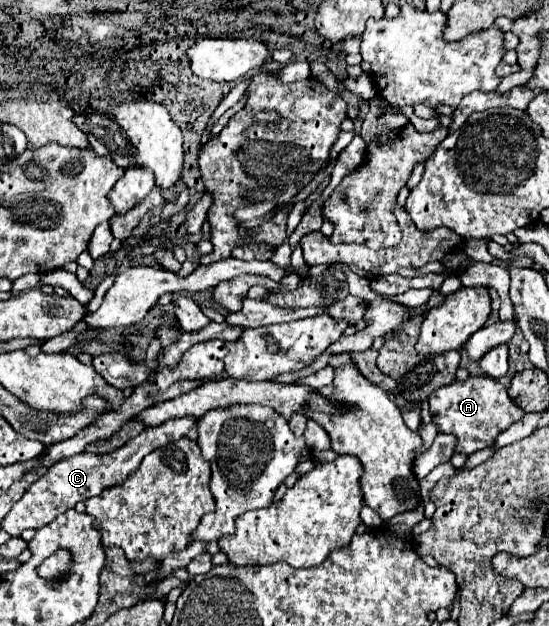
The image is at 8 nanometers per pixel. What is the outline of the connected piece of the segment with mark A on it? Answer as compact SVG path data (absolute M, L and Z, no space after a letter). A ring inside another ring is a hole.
M469 377L467 381L455 381L453 385L437 389L437 393L429 397L429 411L441 433L457 435L455 451L465 455L489 447L489 441L493 441L501 429L507 429L513 421L519 421L525 415L523 409L511 401L507 389L491 377Z

